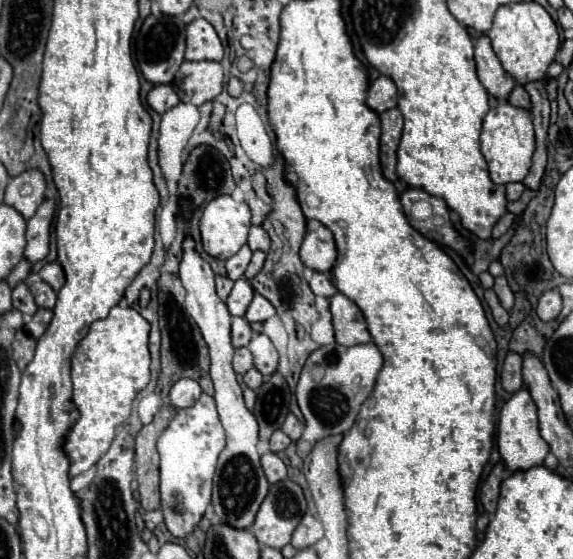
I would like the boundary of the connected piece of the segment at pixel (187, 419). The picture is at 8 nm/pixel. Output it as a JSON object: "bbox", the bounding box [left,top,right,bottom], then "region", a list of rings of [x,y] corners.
{"bbox":[157,394,225,538],"region":[[[201,394],[191,408],[177,410],[167,430],[159,436],[157,450],[161,456],[161,510],[165,514],[165,526],[175,538],[187,536],[203,518],[211,500],[211,478],[223,448],[225,432],[217,416],[215,400],[209,394]]]}

